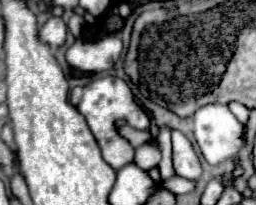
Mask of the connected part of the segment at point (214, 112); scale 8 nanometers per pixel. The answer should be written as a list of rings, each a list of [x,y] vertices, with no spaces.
[[[209,103],[193,113],[193,135],[209,165],[239,155],[239,119],[227,105]]]

